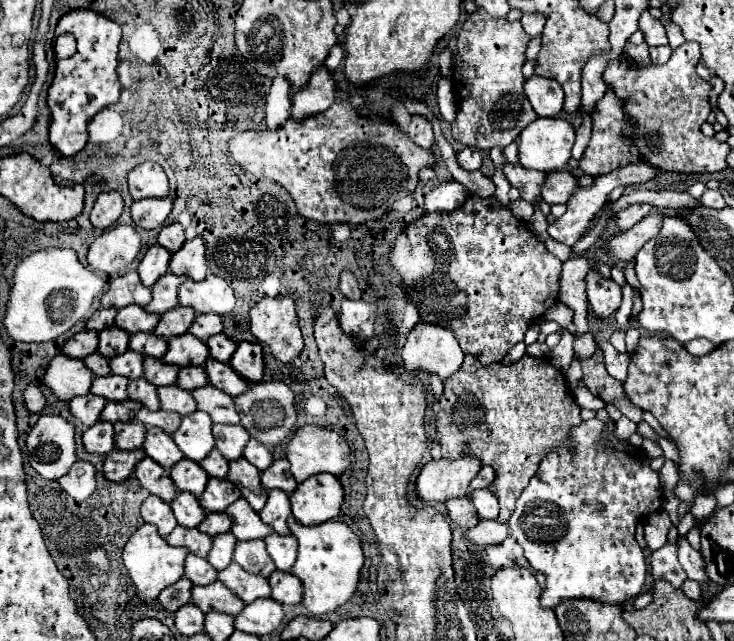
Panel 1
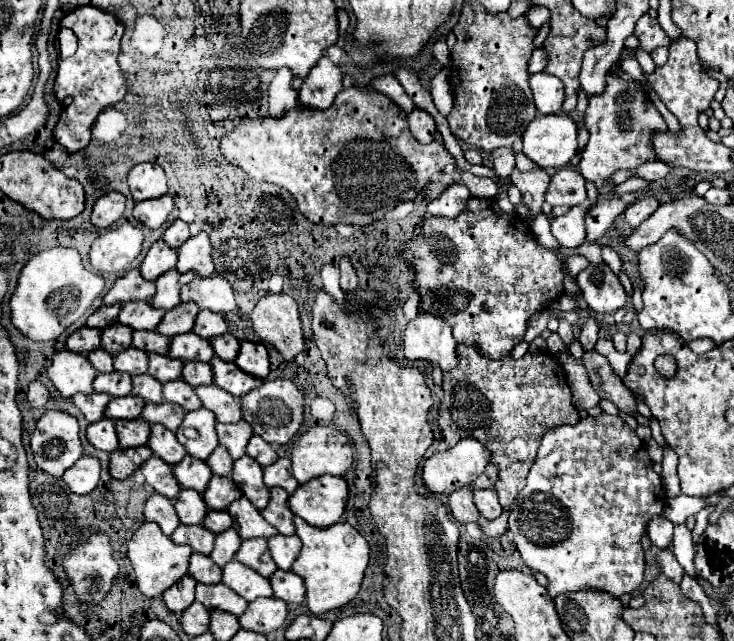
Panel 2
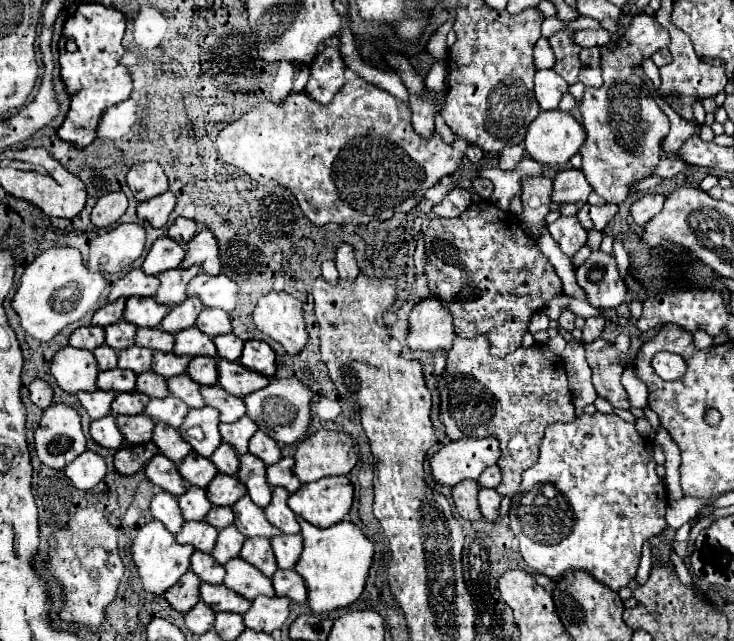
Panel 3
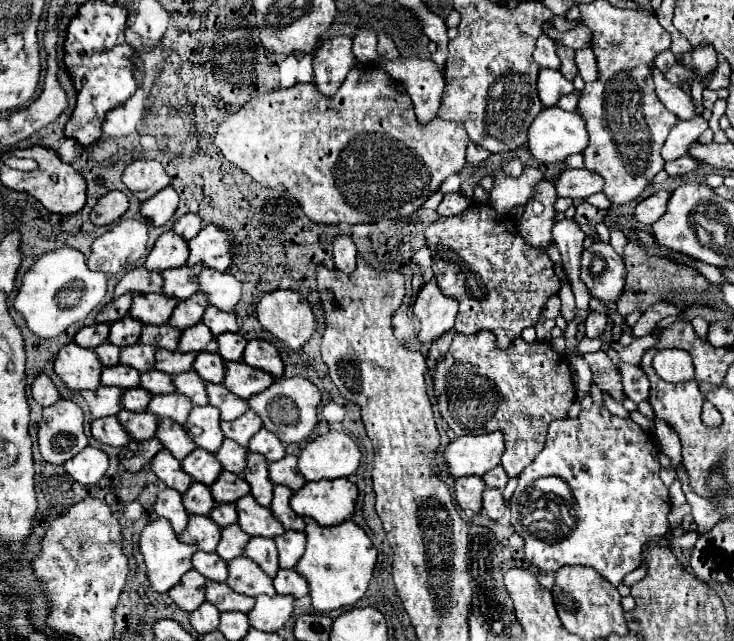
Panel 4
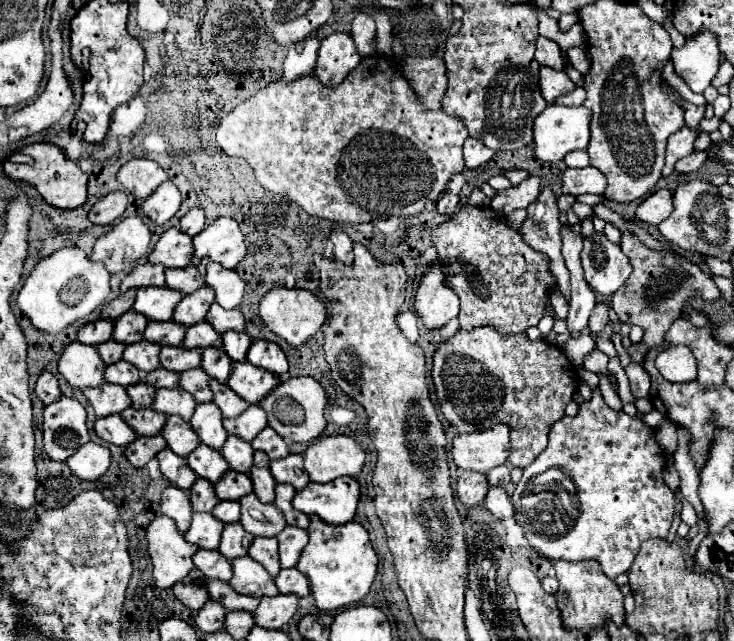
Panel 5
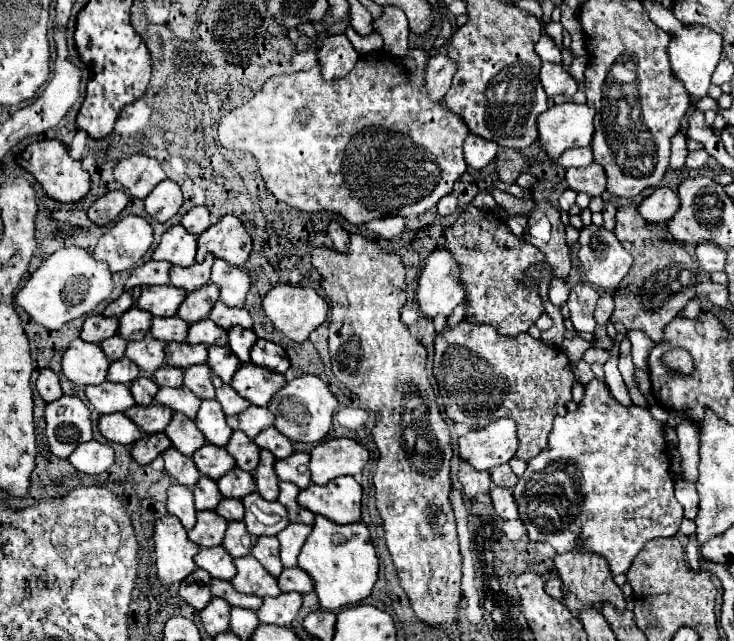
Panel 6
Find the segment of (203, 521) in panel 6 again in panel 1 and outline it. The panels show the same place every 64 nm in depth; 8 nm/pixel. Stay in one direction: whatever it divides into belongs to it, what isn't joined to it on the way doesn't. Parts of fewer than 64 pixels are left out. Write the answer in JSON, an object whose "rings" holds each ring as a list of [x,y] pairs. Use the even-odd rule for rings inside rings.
{"rings":[[[176,526],[174,532],[166,538],[166,542],[170,546],[184,546],[200,558],[206,558],[212,548],[212,538],[208,534],[200,532],[198,528],[184,528],[184,526]]]}

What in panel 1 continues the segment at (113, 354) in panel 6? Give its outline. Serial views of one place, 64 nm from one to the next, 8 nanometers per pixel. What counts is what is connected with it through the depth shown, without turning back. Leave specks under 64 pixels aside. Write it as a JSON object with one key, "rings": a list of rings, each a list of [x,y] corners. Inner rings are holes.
{"rings":[[[94,352],[92,356],[84,358],[84,364],[92,370],[94,376],[108,376],[110,368],[108,368],[108,360],[104,360],[104,356],[100,356],[98,352]]]}

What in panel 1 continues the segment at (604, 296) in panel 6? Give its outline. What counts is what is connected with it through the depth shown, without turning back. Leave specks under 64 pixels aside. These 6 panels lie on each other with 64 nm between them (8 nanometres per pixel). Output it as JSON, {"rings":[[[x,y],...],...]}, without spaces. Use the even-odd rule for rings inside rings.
{"rings":[[[590,330],[574,340],[574,352],[580,356],[580,360],[586,360],[586,358],[590,358],[590,356],[596,352],[594,334],[592,334]]]}

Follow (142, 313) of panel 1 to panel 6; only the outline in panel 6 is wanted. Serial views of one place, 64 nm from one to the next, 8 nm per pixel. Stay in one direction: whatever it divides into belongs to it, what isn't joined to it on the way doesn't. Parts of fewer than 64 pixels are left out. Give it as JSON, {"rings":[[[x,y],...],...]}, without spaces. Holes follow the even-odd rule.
{"rings":[[[156,286],[156,288],[142,288],[136,306],[150,312],[152,316],[174,316],[178,306],[184,302],[186,292],[174,286]]]}

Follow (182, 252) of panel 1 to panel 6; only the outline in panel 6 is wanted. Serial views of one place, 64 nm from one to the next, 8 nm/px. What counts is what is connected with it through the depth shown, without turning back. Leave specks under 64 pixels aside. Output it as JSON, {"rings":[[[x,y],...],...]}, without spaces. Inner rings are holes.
{"rings":[[[226,214],[198,236],[196,262],[202,262],[208,252],[242,266],[252,252],[252,236],[236,216]]]}

